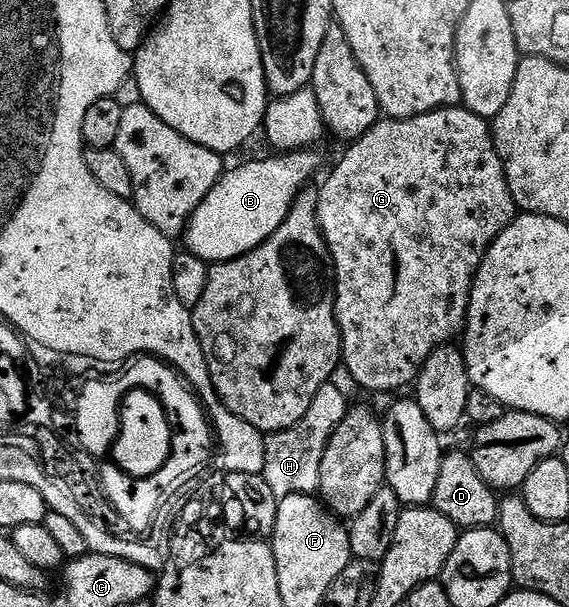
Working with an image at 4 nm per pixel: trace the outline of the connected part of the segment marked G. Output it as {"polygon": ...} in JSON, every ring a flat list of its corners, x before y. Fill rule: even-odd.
{"polygon":[[446,106,443,110,433,110,430,114,423,116,415,116,414,118,399,118,396,120,378,120,370,130,368,130,362,138,358,138,356,142,348,147,349,150,337,162,337,167,329,174,329,179,317,190,317,211,319,212,319,224,323,236,327,240,327,248,333,257,333,272,337,279,337,299,335,300,335,308,337,309,337,323,339,324,339,332,341,333,341,356,343,359,344,369,349,369,349,374,362,386,365,390,373,390,372,392,398,392,405,385,416,383,417,374,423,368,425,361,431,356,433,350,438,350,441,346,450,345,454,341,453,337,460,335,465,329,465,320,469,316,469,297,473,291,473,281,479,272,481,262,485,258,485,254,489,250,490,244,502,234,504,230,511,225,515,215,518,213,517,206,513,203,513,197,509,191,509,185,505,179,505,169,499,160,499,152,493,143,493,131,490,123,486,119,480,118,475,112,464,109,461,106]]}

